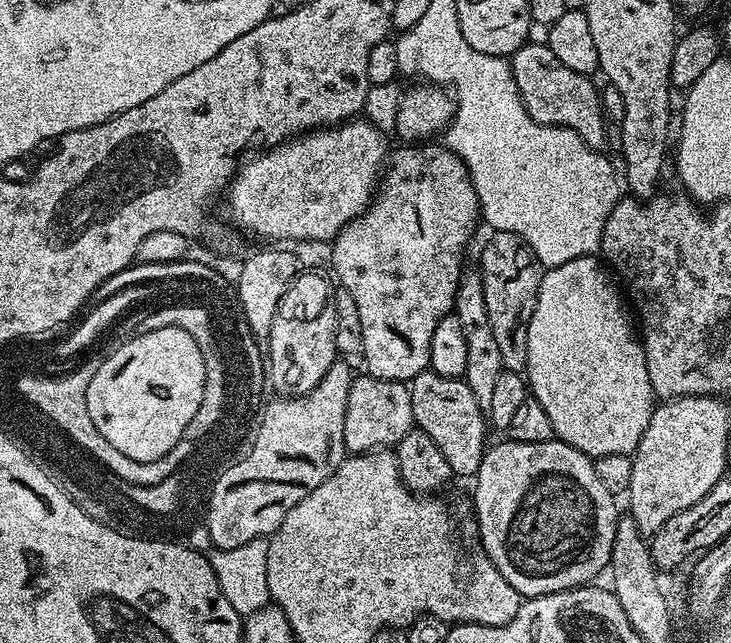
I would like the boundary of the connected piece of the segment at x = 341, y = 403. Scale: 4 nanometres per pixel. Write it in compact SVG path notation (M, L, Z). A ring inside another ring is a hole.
M337 358L318 386L306 396L281 395L280 400L268 400L259 418L259 428L250 440L245 460L238 459L215 477L206 505L206 527L211 547L234 550L234 546L246 546L246 542L263 540L282 526L282 518L306 498L346 459L344 431L346 430L346 398L350 398L350 386L354 369Z

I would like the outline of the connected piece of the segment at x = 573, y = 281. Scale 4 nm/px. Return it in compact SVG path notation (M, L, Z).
M595 255L579 256L570 262L562 262L562 266L547 269L540 277L538 302L534 306L526 338L529 393L542 402L554 426L555 439L593 458L606 454L632 456L650 422L654 407L644 345L626 307L625 297L618 284L616 289L615 283L617 281L610 275L609 269Z

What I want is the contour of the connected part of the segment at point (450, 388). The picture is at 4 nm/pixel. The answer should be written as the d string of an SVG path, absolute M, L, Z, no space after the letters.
M425 370L419 372L412 381L412 419L415 427L430 434L434 446L442 450L442 458L450 462L450 470L457 477L475 477L482 466L486 451L484 428L486 429L486 412L478 406L470 386L463 378L455 380L438 375L437 372Z

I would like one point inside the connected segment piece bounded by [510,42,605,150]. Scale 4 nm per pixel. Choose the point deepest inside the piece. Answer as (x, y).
(553, 94)

